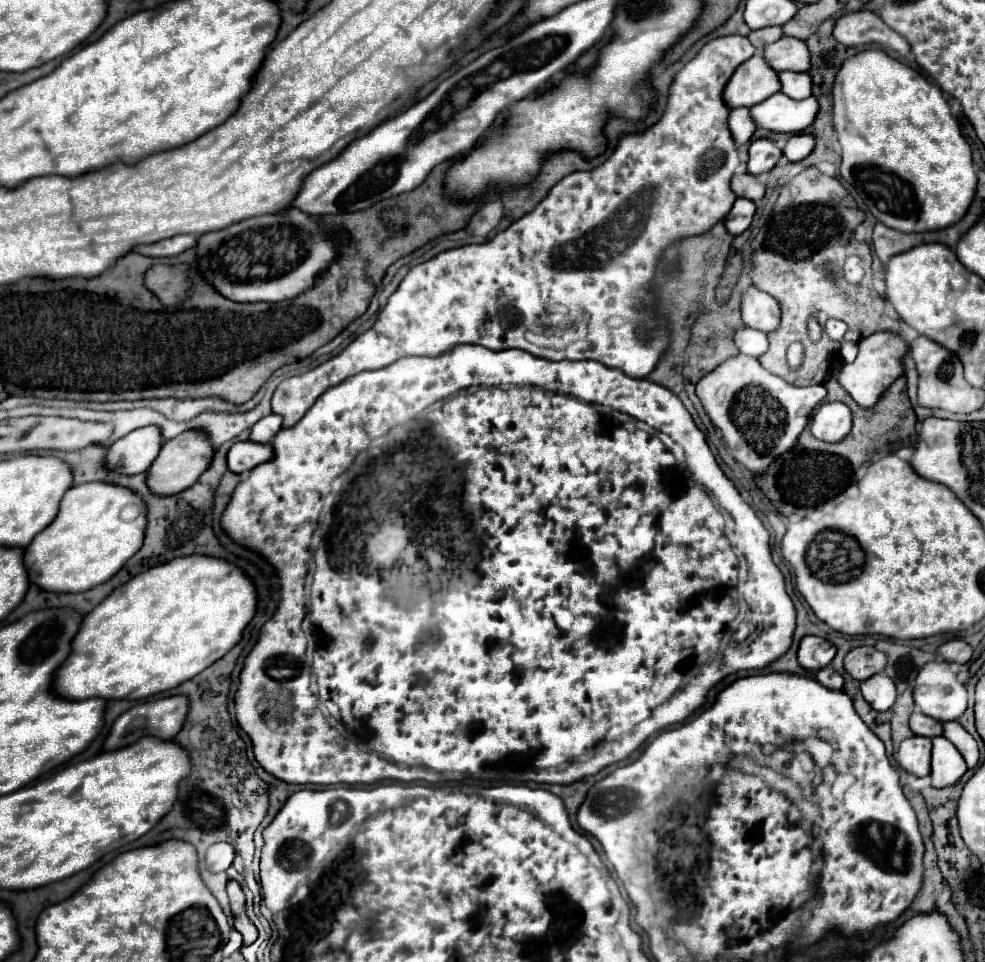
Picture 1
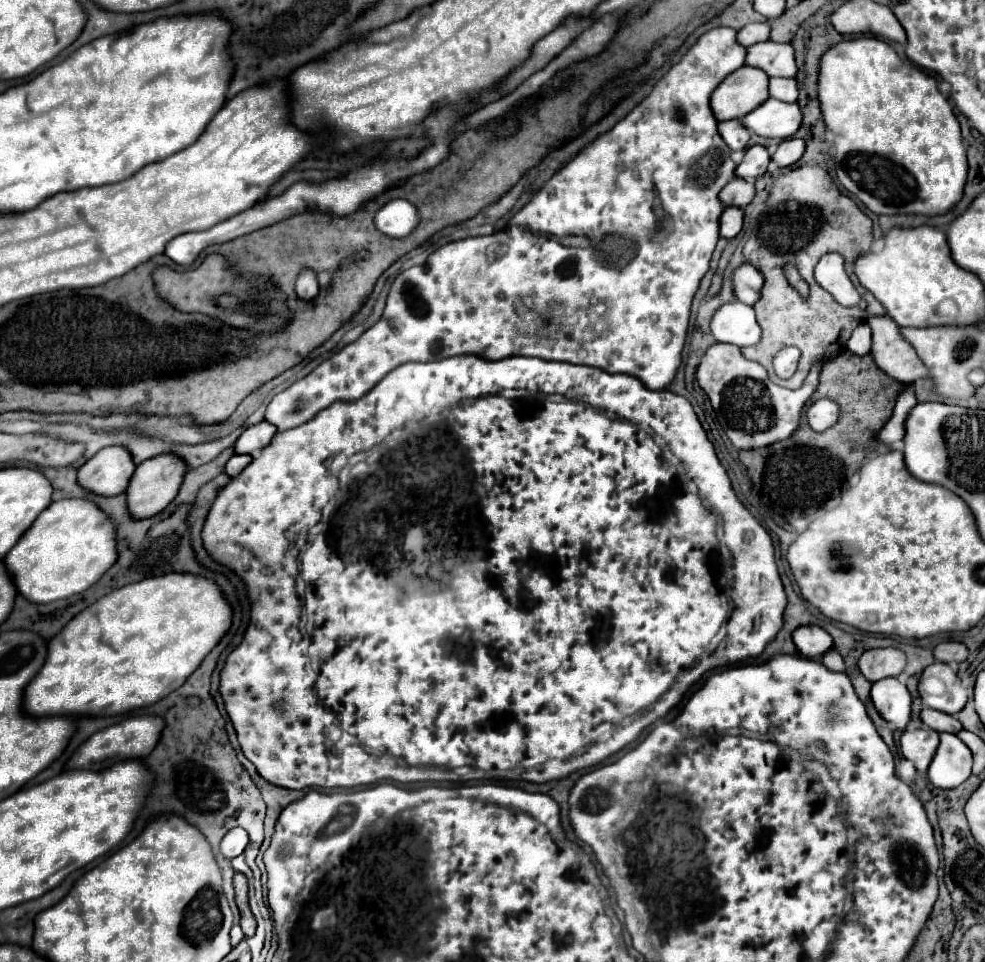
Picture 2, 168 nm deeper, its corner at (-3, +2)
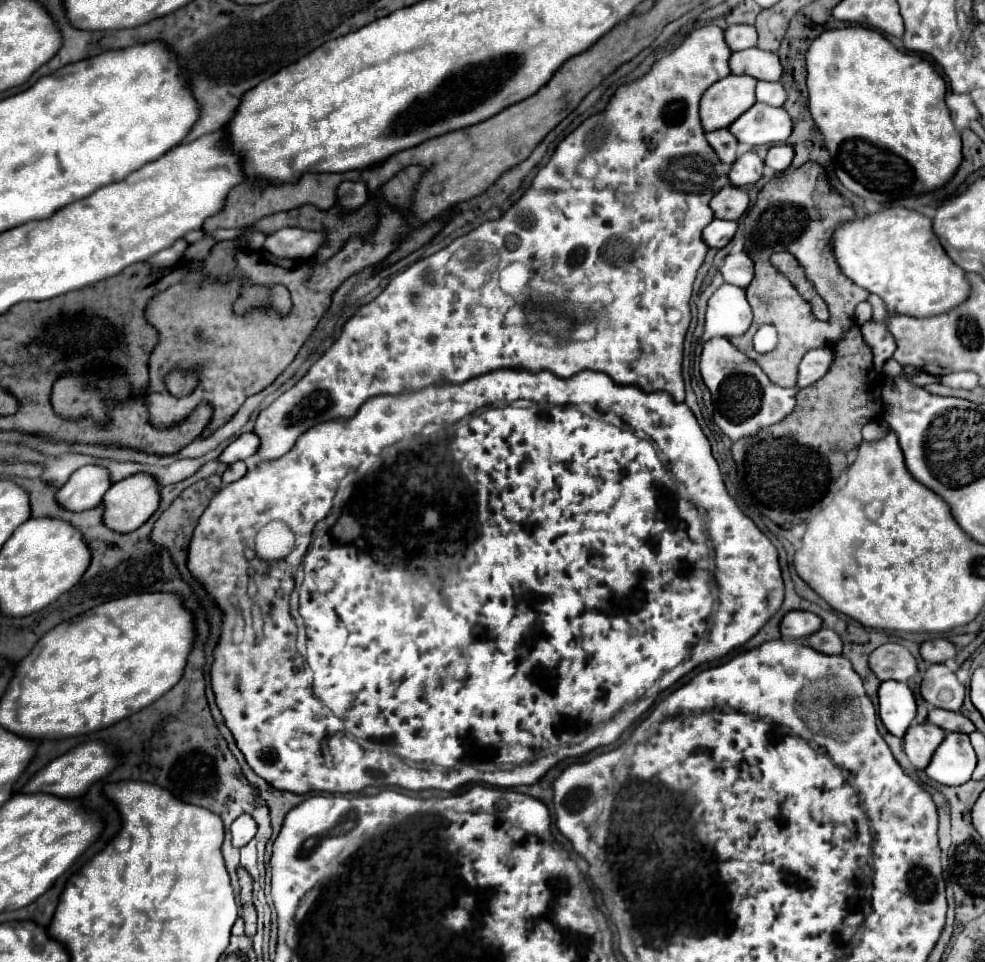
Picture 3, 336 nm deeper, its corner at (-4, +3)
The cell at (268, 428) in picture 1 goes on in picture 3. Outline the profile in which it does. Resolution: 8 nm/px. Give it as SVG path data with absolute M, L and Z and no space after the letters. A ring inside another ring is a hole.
M244 432L222 452L222 456L218 460L222 460L222 464L230 464L236 460L250 460L258 452L258 448L260 448L258 434L256 432Z

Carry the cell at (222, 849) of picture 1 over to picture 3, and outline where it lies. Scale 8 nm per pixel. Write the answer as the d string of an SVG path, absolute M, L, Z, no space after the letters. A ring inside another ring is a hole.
M242 814L240 818L236 818L232 822L230 832L232 832L232 846L242 848L242 846L246 846L254 838L254 834L256 834L256 822L254 822L252 816Z

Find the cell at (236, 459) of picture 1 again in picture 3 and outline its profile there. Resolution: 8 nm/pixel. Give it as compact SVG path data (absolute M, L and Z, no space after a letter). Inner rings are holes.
M240 460L240 462L234 462L234 464L228 464L226 466L226 470L224 470L224 474L222 474L222 480L226 482L226 484L230 484L230 482L234 482L234 480L240 480L244 474L246 474L246 464Z

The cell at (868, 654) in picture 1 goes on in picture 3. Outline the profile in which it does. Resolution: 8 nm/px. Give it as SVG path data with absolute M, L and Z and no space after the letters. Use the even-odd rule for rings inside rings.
M882 644L870 654L868 666L880 682L884 680L906 682L918 670L914 656L902 644Z

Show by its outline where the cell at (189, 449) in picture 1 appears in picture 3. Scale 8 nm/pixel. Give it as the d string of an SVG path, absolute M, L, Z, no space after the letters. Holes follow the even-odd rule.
M148 472L132 474L116 482L104 496L106 526L116 532L140 528L160 504L160 484Z

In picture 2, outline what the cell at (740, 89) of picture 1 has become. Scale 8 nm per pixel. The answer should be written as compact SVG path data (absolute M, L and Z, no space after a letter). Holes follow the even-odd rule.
M743 65L711 93L711 109L717 121L741 119L769 99L769 77L755 67Z

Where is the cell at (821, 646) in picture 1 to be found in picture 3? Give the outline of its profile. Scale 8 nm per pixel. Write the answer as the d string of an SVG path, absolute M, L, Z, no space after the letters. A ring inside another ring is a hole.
M788 612L780 624L780 632L784 638L808 638L822 628L822 620L812 612Z

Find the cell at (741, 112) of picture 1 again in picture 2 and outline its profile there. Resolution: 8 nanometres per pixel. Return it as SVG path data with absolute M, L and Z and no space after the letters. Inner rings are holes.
M723 121L719 123L717 127L721 131L721 137L723 141L729 145L731 151L745 151L747 149L747 143L749 143L749 131L737 121Z

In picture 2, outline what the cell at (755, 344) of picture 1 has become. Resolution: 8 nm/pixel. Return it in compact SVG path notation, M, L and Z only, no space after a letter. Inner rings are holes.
M741 301L725 303L715 311L711 317L711 333L717 341L737 347L749 347L761 339L761 327L757 325L753 307Z

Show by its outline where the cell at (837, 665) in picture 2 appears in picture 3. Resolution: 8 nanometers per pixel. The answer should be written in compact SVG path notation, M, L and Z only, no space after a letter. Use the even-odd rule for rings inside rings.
M822 628L822 630L818 630L818 634L814 634L814 636L810 636L810 638L806 638L806 640L802 640L804 644L808 644L808 646L812 646L814 650L818 650L818 652L822 652L822 654L828 654L828 656L838 656L838 654L842 654L842 640L840 640L840 636L838 634L834 634L830 628Z

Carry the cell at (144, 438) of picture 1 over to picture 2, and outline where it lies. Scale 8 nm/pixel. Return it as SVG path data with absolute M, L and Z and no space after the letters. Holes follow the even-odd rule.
M105 447L77 471L79 485L101 497L123 493L135 471L133 457L121 447Z

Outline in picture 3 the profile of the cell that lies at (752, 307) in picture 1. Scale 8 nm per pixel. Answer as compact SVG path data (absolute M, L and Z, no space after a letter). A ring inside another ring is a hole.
M746 252L728 254L720 272L724 276L724 282L734 284L738 288L748 288L754 278L754 264Z

